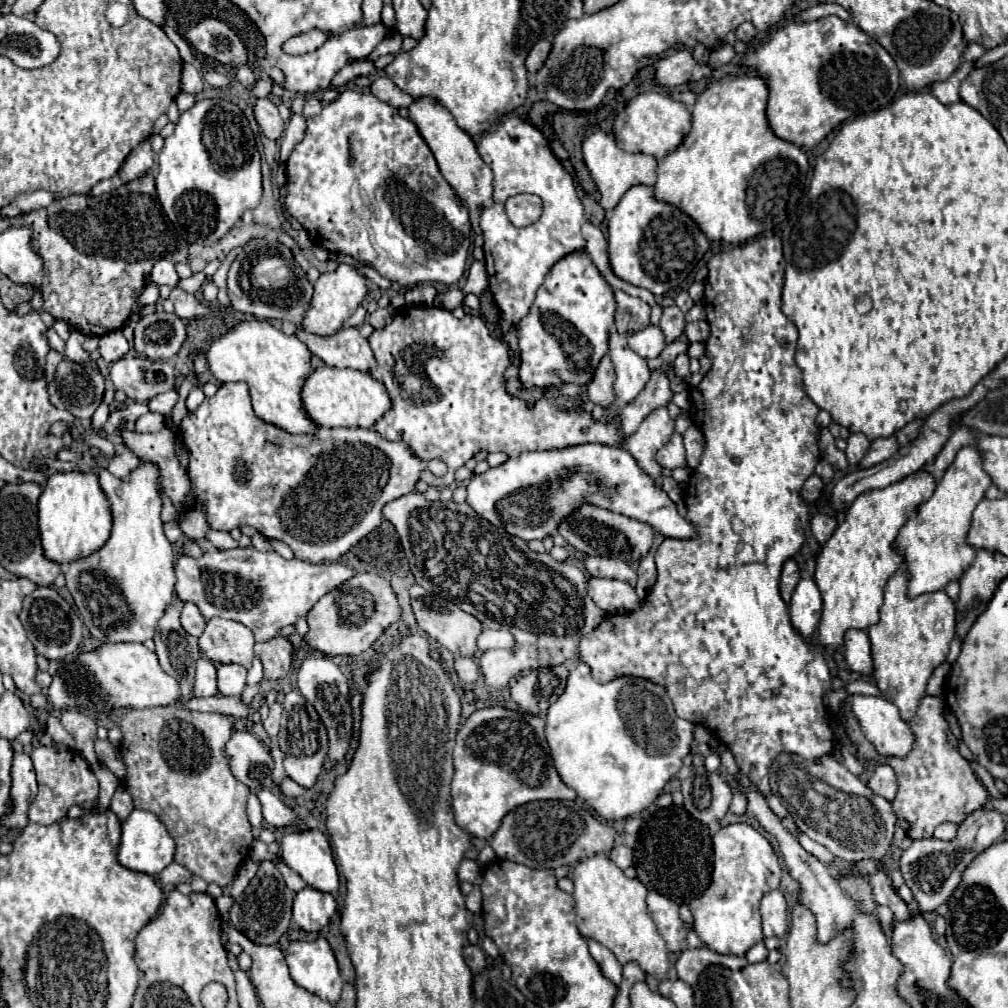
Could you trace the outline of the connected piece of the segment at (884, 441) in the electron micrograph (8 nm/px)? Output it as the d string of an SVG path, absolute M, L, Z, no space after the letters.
M895 434L889 436L889 438L877 438L877 440L871 442L871 448L869 448L867 456L863 458L861 466L869 468L869 466L875 466L883 460L889 460L897 450L899 450L899 440L897 440Z

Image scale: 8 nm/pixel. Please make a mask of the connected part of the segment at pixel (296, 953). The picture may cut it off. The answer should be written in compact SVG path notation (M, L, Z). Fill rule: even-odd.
M325 938L313 942L291 942L287 964L297 986L313 992L329 1004L337 1004L343 980L331 944Z

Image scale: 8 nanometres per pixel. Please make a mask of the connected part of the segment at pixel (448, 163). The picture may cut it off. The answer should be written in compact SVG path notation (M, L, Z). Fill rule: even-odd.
M419 98L409 106L409 118L417 124L421 136L425 138L427 146L431 148L437 166L443 174L443 178L451 184L453 192L465 202L465 206L469 208L469 216L471 216L471 226L475 232L475 239L473 242L473 256L476 260L484 259L483 251L483 237L481 236L481 229L479 227L479 214L483 208L493 206L493 172L491 168L481 160L475 142L471 140L471 136L467 132L463 132L453 116L439 104L435 104L435 100L431 98Z

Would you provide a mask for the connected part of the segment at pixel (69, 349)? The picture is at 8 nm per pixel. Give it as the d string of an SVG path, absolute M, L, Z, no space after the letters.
M73 330L69 340L65 340L65 350L63 350L65 358L75 360L75 362L83 362L83 364L93 364L89 354L81 348L81 342L83 342L83 334L79 330Z

